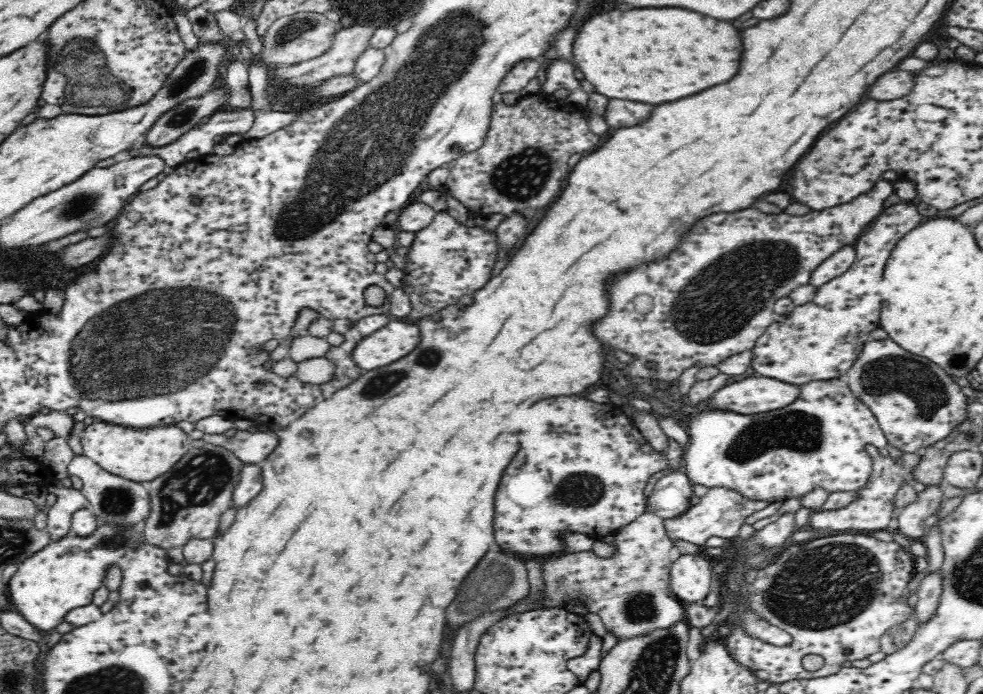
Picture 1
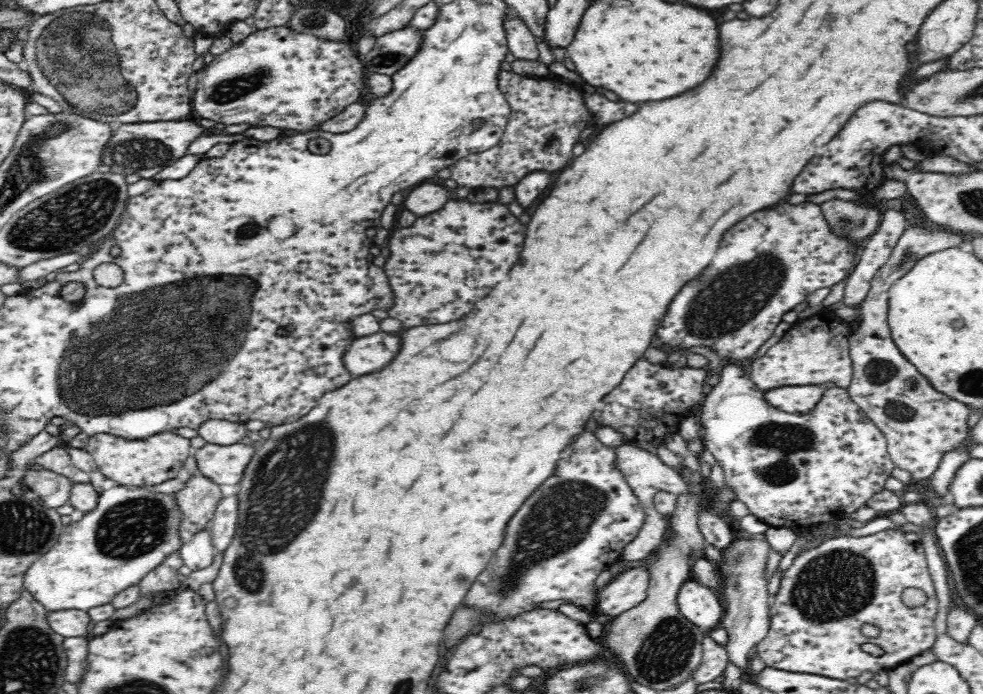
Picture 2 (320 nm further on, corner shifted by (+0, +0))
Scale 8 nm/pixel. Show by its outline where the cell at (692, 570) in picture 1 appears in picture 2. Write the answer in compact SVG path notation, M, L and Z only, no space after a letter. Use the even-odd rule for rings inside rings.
M695 579L687 580L677 596L681 615L706 634L721 627L725 614L722 599Z

